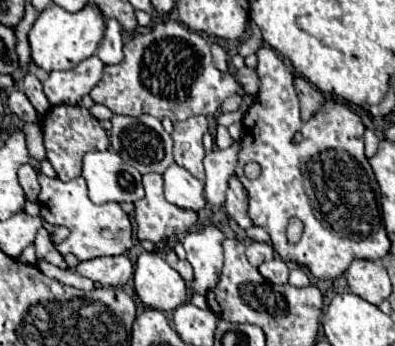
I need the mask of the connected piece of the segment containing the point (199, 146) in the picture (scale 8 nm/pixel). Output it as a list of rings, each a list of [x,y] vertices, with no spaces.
[[[191,117],[185,121],[177,121],[173,125],[173,155],[175,163],[187,169],[195,179],[205,181],[205,171],[203,171],[203,157],[205,157],[205,147],[203,147],[203,135],[207,131],[207,119],[205,117]]]

